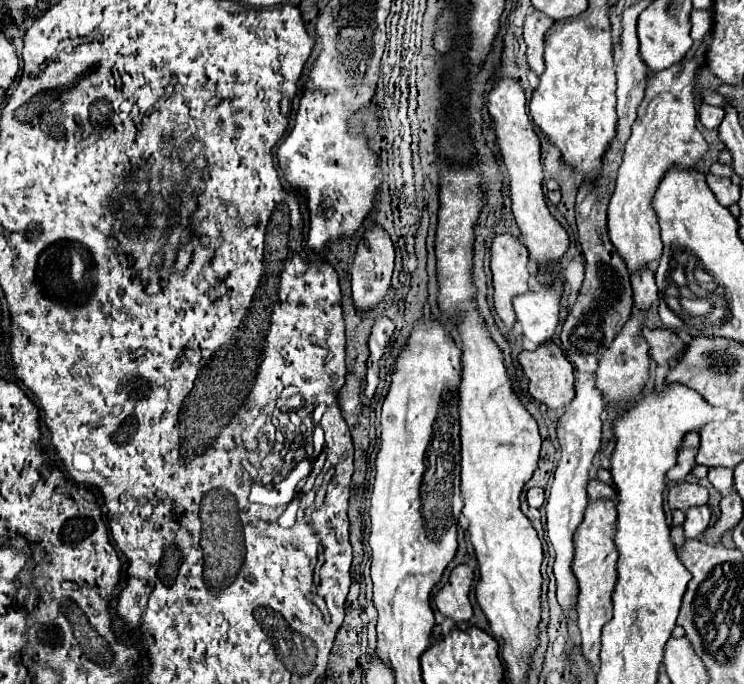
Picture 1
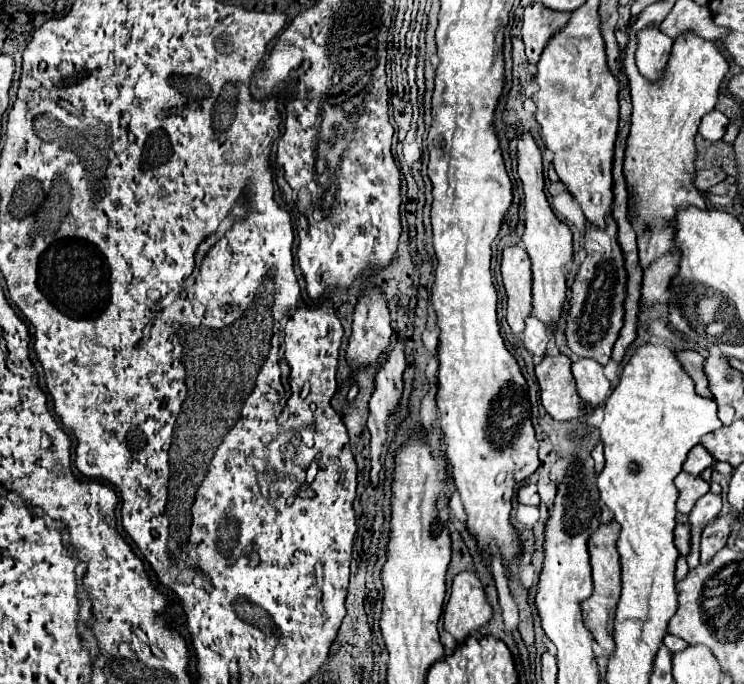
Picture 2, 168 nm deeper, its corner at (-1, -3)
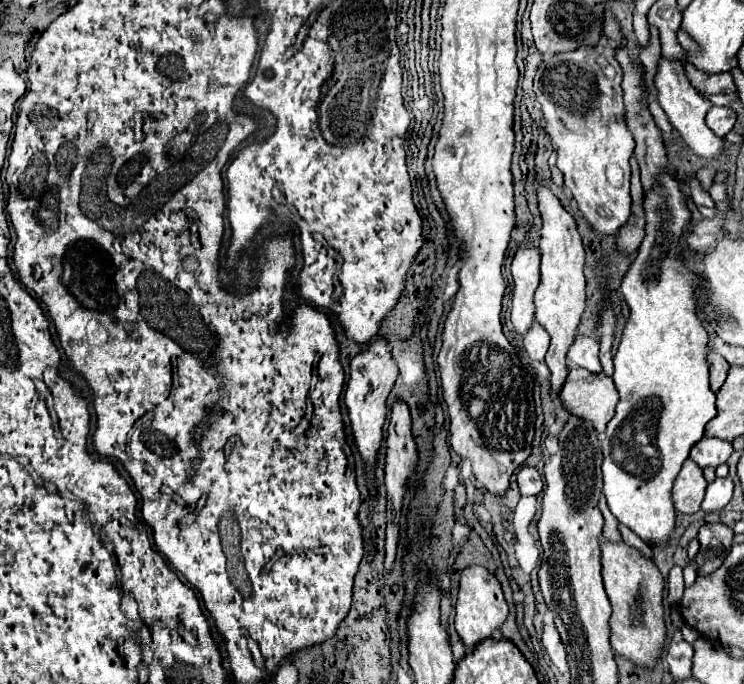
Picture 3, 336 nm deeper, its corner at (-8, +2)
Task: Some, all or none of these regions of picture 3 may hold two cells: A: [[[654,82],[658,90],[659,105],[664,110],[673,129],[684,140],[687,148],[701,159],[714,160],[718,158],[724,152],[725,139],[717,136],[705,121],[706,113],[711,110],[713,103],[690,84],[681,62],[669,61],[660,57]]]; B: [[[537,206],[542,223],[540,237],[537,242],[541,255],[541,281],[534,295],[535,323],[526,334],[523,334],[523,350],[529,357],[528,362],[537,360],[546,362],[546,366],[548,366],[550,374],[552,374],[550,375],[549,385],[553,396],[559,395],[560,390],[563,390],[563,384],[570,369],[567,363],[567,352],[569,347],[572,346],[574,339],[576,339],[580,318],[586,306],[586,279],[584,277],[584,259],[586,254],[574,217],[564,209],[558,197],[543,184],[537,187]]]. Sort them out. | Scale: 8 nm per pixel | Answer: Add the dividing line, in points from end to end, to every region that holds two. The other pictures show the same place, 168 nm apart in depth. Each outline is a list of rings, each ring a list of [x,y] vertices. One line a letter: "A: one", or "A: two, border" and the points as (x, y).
A: one
B: two, border (535, 322), (537, 321), (543, 327), (550, 339), (547, 351), (543, 357), (544, 360)

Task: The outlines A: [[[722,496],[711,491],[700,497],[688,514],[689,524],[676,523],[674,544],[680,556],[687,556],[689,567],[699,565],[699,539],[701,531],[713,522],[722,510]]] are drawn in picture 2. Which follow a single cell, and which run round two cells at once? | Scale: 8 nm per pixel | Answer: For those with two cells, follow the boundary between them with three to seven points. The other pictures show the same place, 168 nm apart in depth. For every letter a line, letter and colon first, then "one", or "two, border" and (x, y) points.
A: two, border (689, 524), (689, 550), (685, 555)

